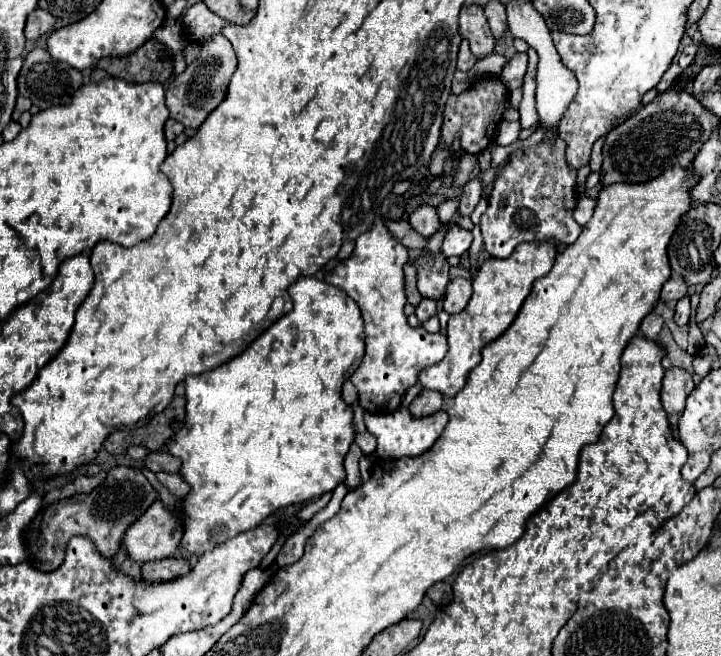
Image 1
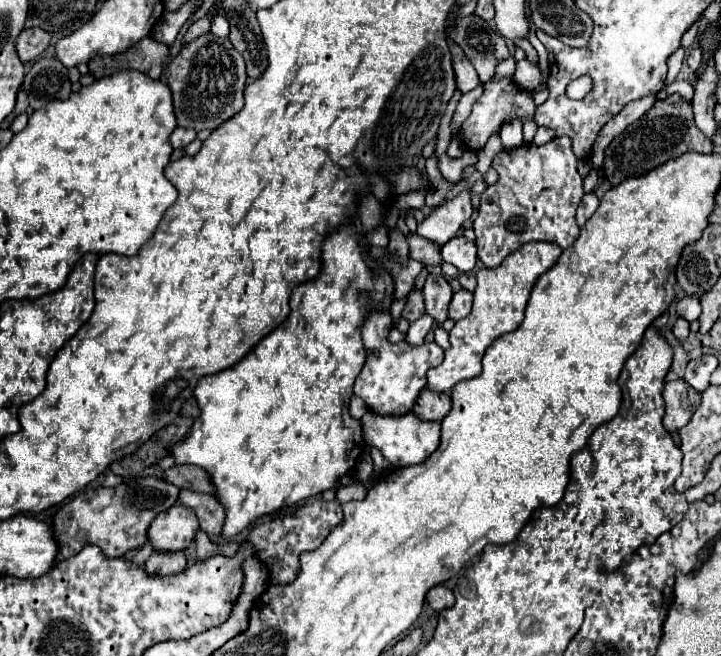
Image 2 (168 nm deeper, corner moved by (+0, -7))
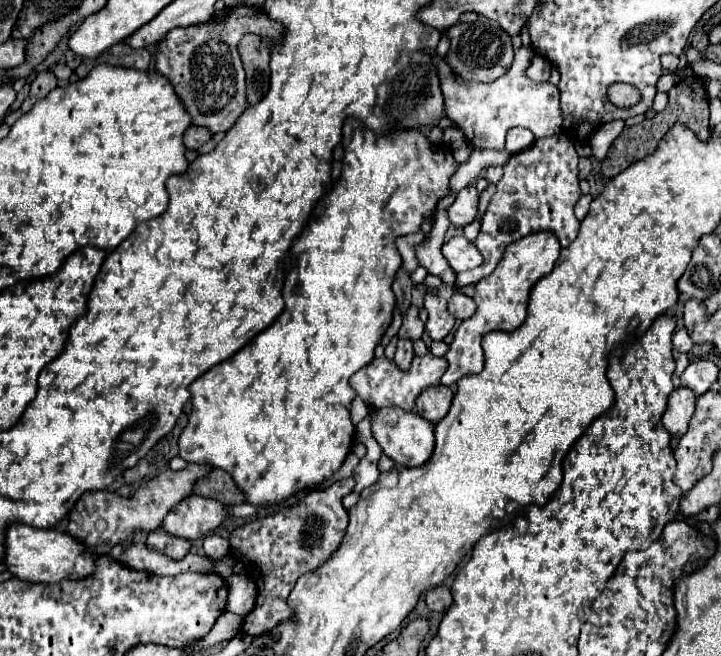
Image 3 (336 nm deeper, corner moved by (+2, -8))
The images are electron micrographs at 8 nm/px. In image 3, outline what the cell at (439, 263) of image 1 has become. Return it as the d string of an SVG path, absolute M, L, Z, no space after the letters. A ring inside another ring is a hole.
M429 292L425 296L425 310L429 312L429 320L425 324L427 334L431 336L431 340L443 340L455 324L455 318L447 310L447 302L435 292Z

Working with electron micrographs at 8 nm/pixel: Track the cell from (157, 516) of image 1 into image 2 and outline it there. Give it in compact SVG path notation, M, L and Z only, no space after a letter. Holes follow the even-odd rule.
M177 503L169 511L161 511L155 517L147 533L147 539L153 551L175 553L189 547L197 529L199 529L199 521L195 513Z

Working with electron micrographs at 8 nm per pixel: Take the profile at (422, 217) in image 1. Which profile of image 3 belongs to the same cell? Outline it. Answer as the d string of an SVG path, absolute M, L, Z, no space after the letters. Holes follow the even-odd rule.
M467 186L457 194L457 200L449 206L449 220L453 226L461 228L475 220L479 206L479 192L475 186Z

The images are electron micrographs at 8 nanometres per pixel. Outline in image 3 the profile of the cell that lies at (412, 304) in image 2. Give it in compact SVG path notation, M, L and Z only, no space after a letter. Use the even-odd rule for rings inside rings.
M411 306L403 318L403 326L399 330L399 338L407 338L407 340L419 340L425 332L425 324L419 320L419 310L415 306Z

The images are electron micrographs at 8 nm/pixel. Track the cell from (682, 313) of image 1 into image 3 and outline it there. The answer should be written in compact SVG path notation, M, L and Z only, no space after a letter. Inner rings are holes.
M681 328L681 330L677 330L675 332L675 336L673 336L673 346L675 346L675 350L677 352L689 352L691 350L691 346L693 346L693 340L689 338L689 334Z

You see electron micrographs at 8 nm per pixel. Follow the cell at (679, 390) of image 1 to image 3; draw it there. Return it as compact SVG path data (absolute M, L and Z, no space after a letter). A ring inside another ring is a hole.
M677 388L669 396L669 404L663 414L663 426L673 436L681 436L685 434L693 412L695 412L695 394L689 388Z

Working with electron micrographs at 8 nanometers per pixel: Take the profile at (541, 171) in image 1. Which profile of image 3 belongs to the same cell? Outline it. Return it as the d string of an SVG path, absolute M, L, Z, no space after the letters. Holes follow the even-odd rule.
M565 134L537 138L533 146L511 156L509 164L503 168L505 174L497 182L497 192L489 202L489 208L481 220L481 232L475 240L475 246L483 254L485 262L473 270L457 274L455 288L461 290L469 284L477 284L481 278L491 274L503 256L503 250L527 234L551 230L563 248L575 240L579 232L579 220L573 214L573 206L581 196L577 160L579 156L575 152L573 140L569 140Z

